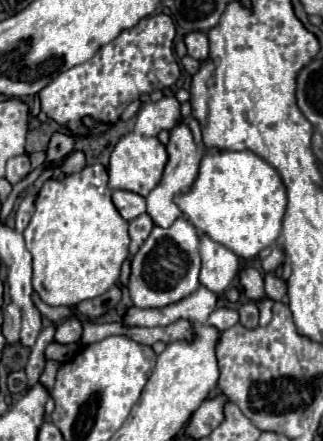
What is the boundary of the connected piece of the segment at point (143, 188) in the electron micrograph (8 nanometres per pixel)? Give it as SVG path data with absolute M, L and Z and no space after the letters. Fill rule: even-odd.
M132 131L132 133L124 135L112 149L110 165L108 165L108 175L110 175L108 187L110 189L126 189L126 191L146 197L160 183L166 161L168 161L166 147L156 137L142 137L140 133Z

